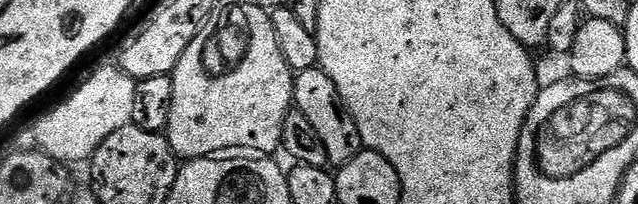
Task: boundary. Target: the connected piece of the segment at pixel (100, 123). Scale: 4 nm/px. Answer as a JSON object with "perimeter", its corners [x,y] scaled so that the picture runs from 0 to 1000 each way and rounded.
{"perimeter":[[[183,319],[147,348],[86,544],[78,544],[61,603],[52,608],[56,691],[64,745],[92,794],[116,809],[146,784],[150,730],[182,632],[207,603],[207,510],[213,495],[212,387]]]}

